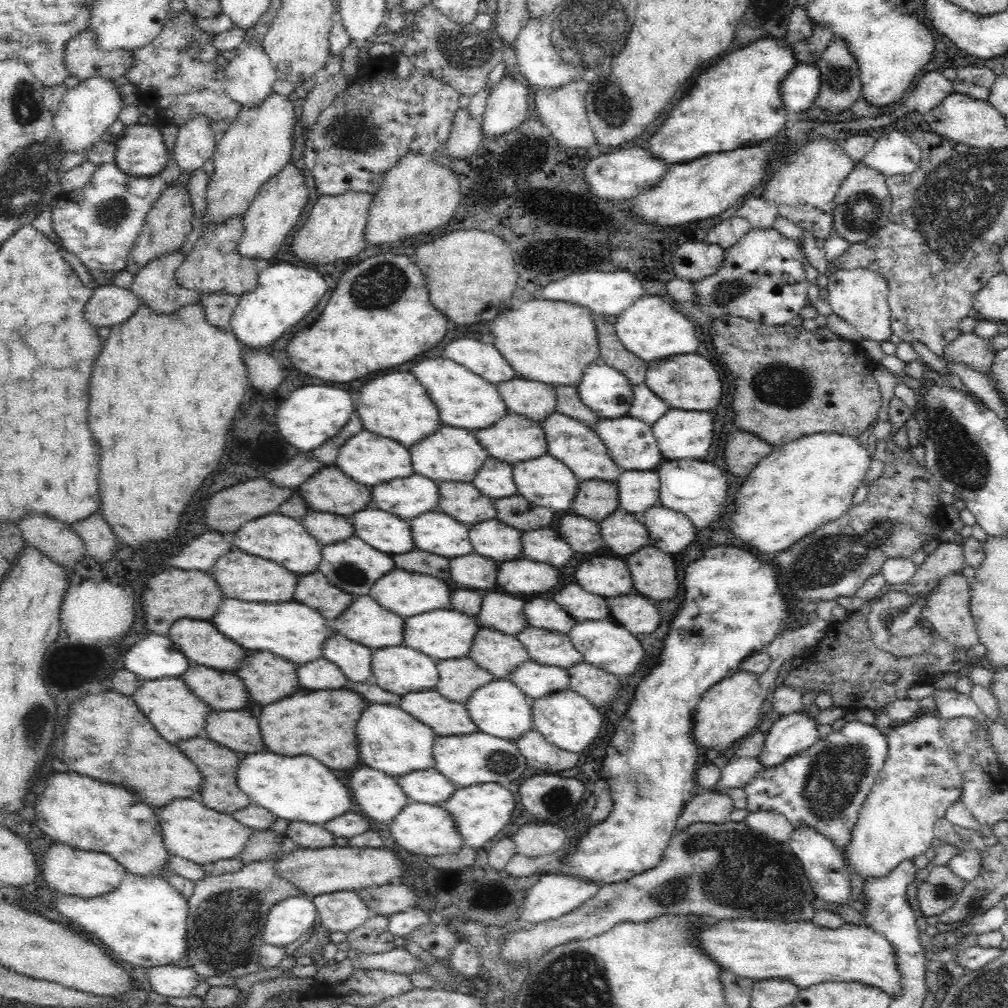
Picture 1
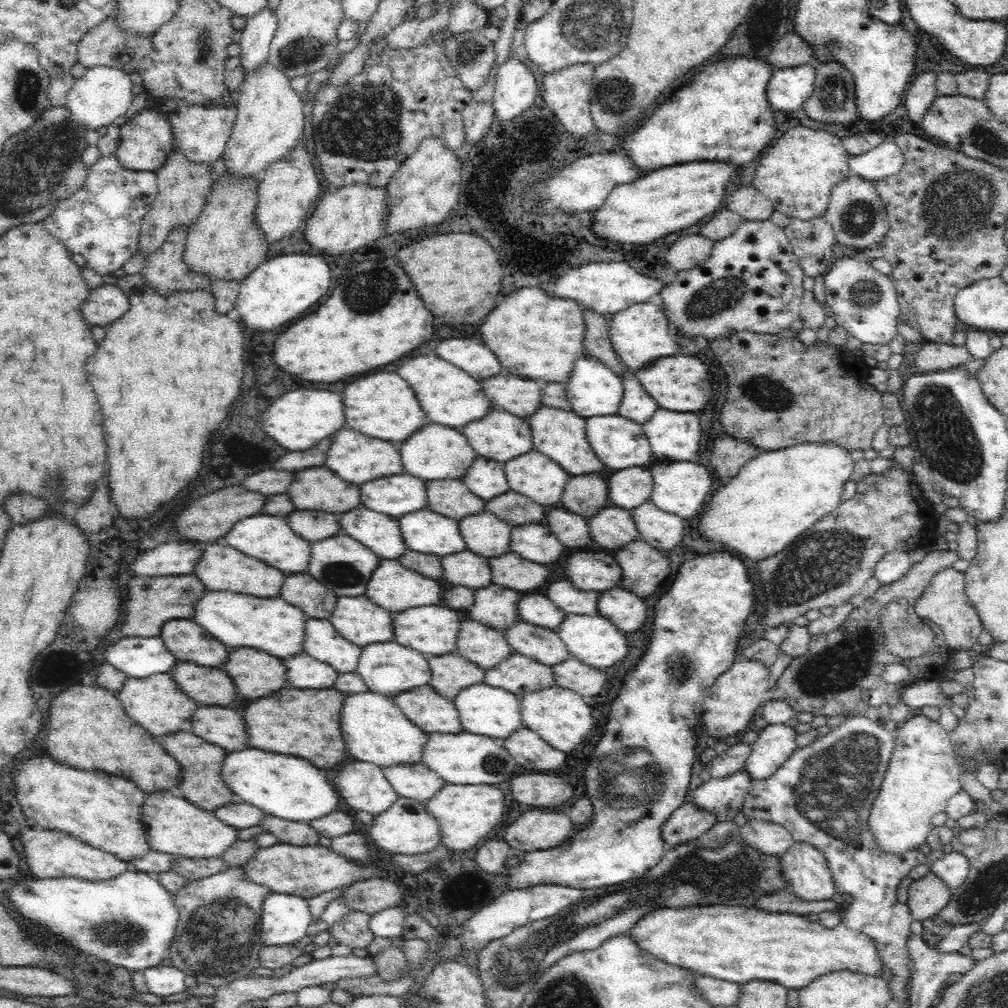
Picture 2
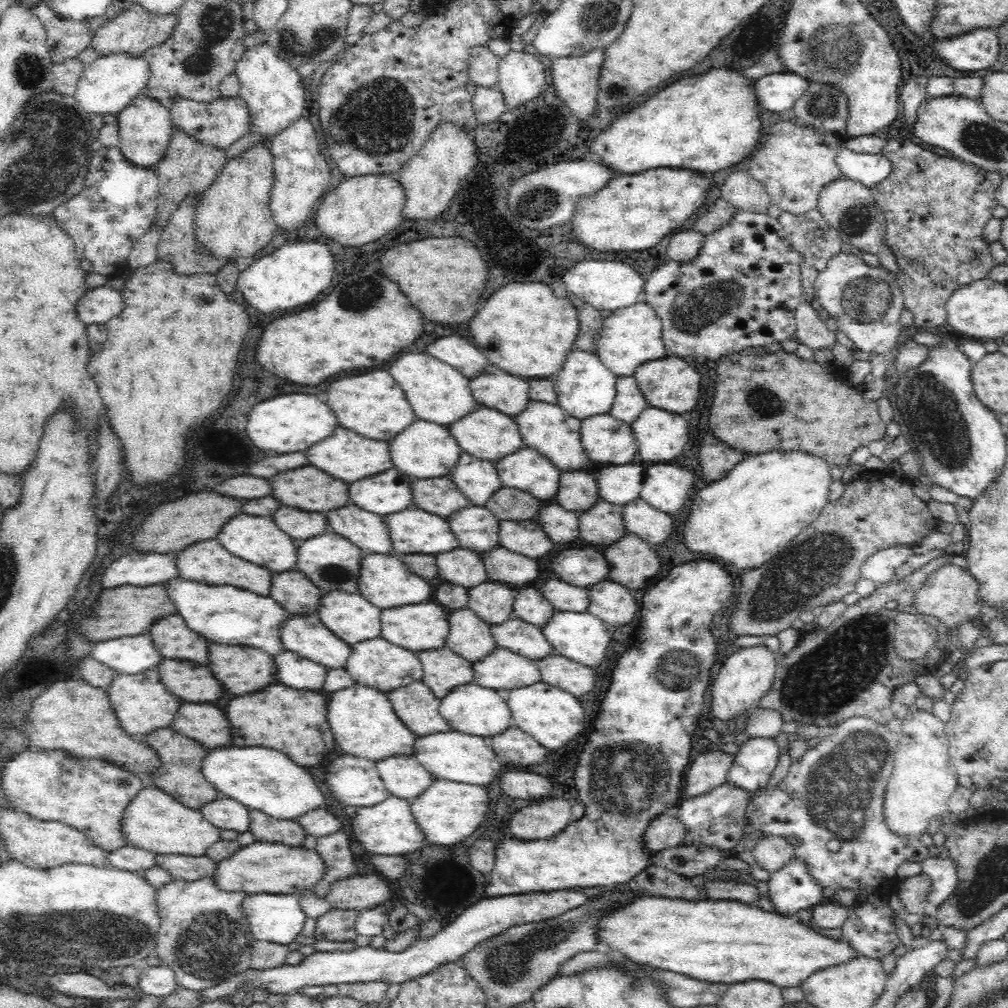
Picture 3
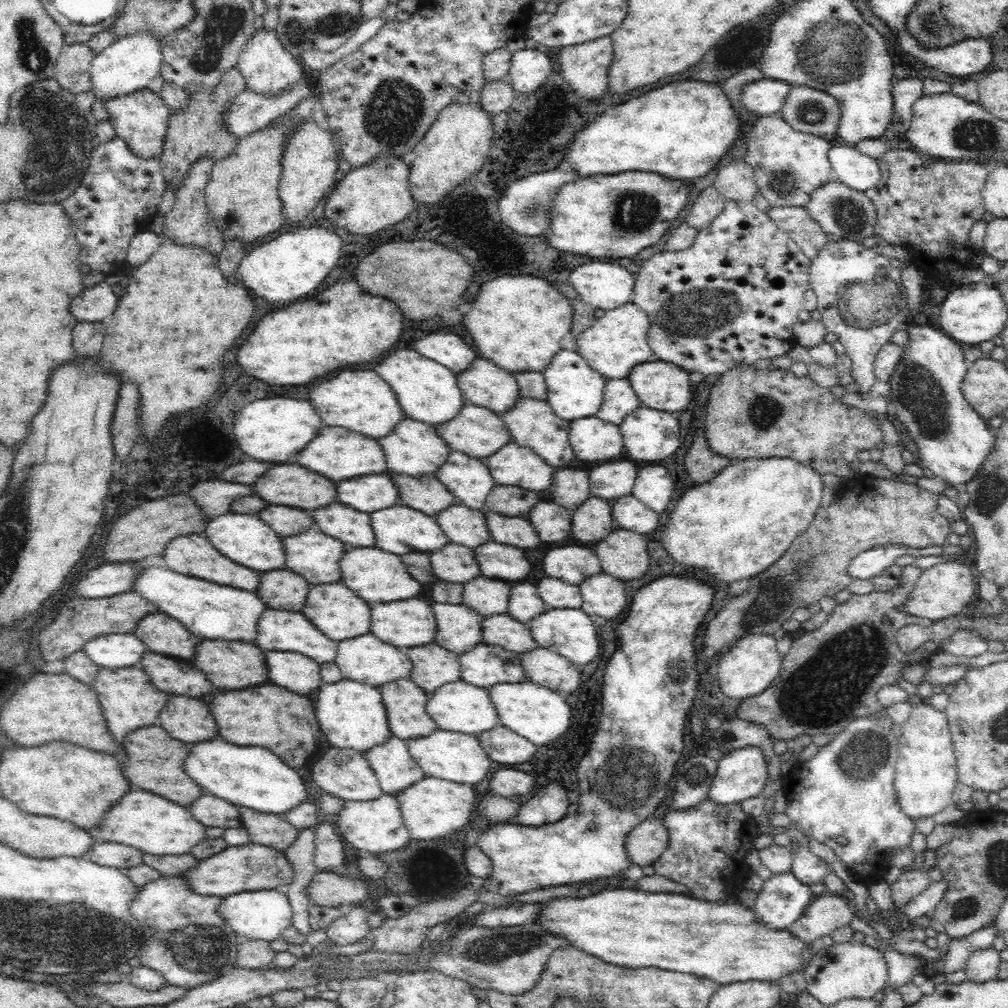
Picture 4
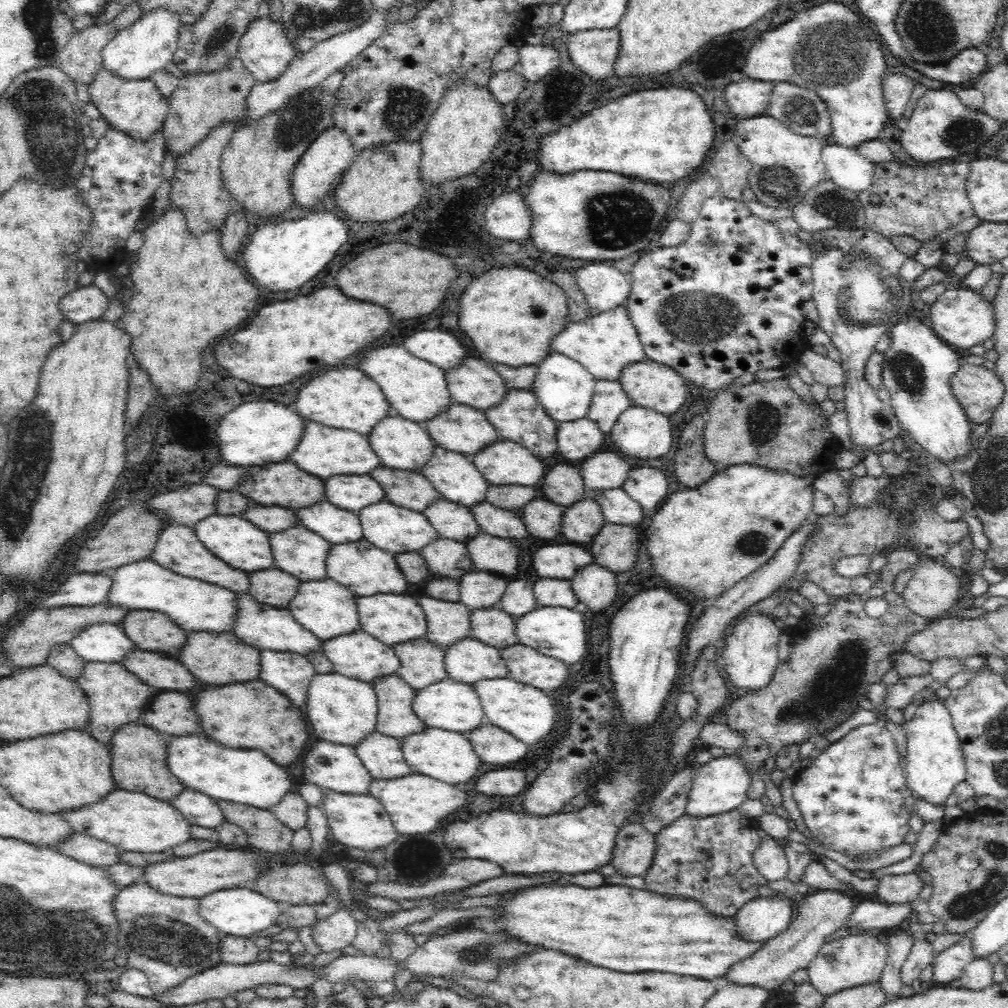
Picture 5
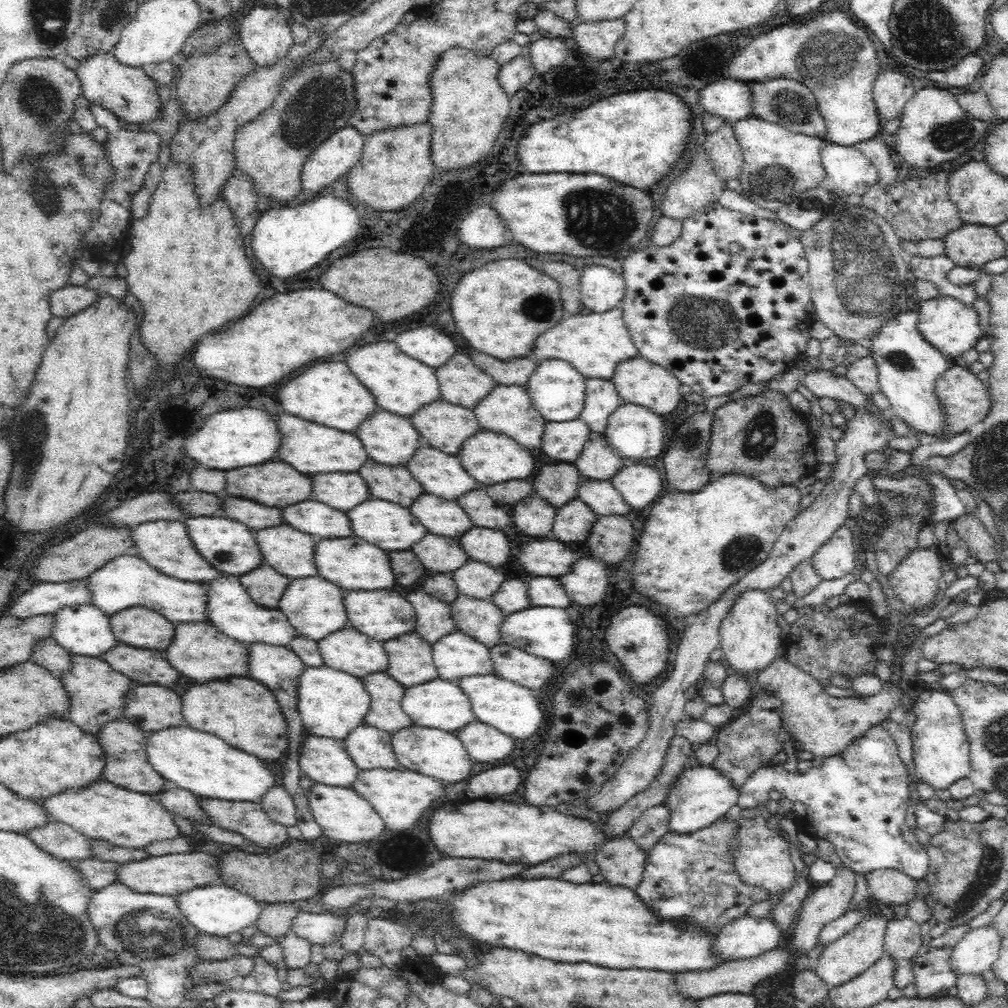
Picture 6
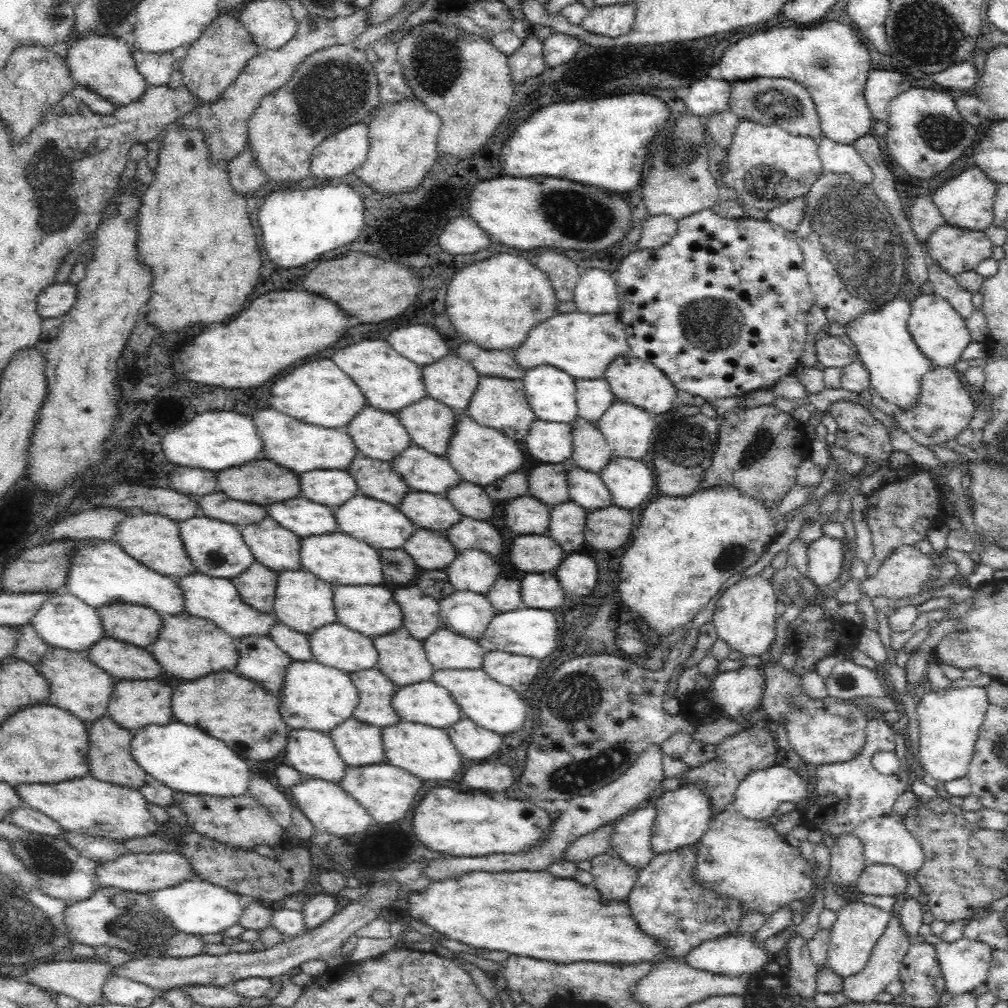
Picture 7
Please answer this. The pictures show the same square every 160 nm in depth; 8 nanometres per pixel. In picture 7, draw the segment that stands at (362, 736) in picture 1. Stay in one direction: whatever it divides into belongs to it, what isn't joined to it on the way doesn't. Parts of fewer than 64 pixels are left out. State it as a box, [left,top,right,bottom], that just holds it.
[278,659,358,734]

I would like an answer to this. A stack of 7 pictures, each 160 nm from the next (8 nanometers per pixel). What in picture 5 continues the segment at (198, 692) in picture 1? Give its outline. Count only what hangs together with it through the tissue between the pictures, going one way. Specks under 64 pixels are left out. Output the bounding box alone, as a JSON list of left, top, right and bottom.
[121,649,194,690]

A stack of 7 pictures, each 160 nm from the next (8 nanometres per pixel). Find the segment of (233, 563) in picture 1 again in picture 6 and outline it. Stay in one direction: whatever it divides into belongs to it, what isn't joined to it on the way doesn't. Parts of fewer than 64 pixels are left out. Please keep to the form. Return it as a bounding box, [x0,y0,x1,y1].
[130,520,222,583]

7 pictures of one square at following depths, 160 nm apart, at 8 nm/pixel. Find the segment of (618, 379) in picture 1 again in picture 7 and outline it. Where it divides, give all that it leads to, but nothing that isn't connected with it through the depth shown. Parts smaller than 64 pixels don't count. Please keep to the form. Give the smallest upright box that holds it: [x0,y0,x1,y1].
[523,365,578,423]

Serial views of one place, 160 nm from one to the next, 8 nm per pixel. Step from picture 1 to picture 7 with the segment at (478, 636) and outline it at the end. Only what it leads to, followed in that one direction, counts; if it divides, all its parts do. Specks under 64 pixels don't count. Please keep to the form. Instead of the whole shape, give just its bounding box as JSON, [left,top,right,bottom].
[393,584,442,641]

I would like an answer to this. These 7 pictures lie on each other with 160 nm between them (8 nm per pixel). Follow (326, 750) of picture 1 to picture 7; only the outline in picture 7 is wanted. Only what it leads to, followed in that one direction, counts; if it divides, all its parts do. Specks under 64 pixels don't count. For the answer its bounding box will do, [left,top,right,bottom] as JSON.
[172,672,290,760]

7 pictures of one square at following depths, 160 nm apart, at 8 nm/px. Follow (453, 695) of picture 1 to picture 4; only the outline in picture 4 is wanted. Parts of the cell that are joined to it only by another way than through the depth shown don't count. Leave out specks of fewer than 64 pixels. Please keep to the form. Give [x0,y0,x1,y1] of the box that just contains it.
[405,642,460,695]

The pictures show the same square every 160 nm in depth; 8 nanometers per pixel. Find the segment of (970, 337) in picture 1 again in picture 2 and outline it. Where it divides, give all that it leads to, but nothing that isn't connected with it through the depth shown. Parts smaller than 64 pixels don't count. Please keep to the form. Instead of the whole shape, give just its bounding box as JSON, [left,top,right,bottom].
[914,341,971,371]

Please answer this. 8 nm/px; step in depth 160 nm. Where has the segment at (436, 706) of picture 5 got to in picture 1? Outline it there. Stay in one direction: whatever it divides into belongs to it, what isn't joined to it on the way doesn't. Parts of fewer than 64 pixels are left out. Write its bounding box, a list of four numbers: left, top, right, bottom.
[464,678,533,741]

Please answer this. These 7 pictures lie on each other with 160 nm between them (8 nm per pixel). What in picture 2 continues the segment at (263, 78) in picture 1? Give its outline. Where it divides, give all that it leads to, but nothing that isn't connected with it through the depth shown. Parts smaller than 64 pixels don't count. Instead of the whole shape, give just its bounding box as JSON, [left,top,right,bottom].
[239,5,278,72]

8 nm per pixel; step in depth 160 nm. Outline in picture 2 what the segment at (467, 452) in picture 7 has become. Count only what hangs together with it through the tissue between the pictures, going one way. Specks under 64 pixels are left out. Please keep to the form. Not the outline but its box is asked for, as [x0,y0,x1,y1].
[502,448,570,507]

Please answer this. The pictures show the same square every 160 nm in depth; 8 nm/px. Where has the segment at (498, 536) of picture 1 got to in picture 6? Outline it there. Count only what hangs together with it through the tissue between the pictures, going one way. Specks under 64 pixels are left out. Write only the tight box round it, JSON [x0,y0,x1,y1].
[407,493,473,537]

